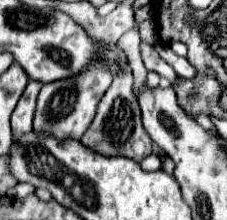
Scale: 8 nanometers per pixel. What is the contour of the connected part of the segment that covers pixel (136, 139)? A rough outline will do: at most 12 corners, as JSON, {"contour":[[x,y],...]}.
{"contour":[[132,69],[98,105],[82,143],[138,163],[152,153]]}

